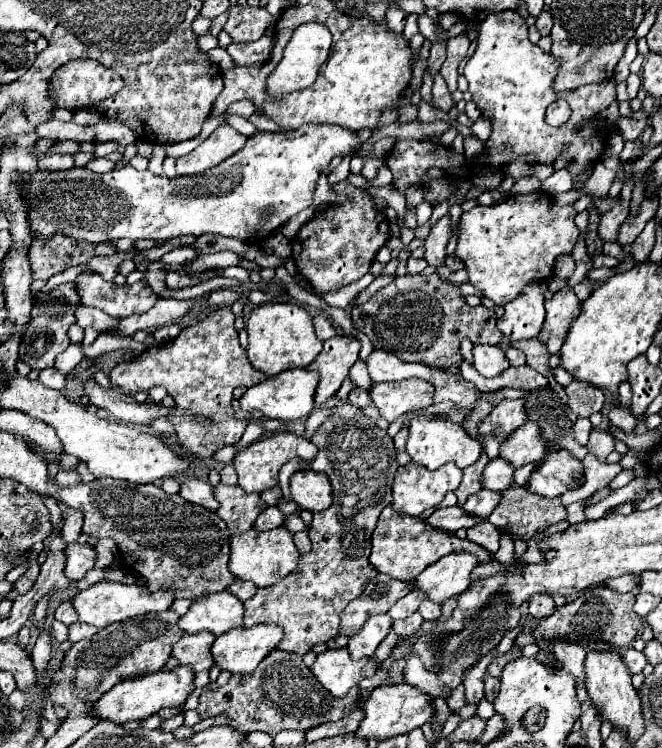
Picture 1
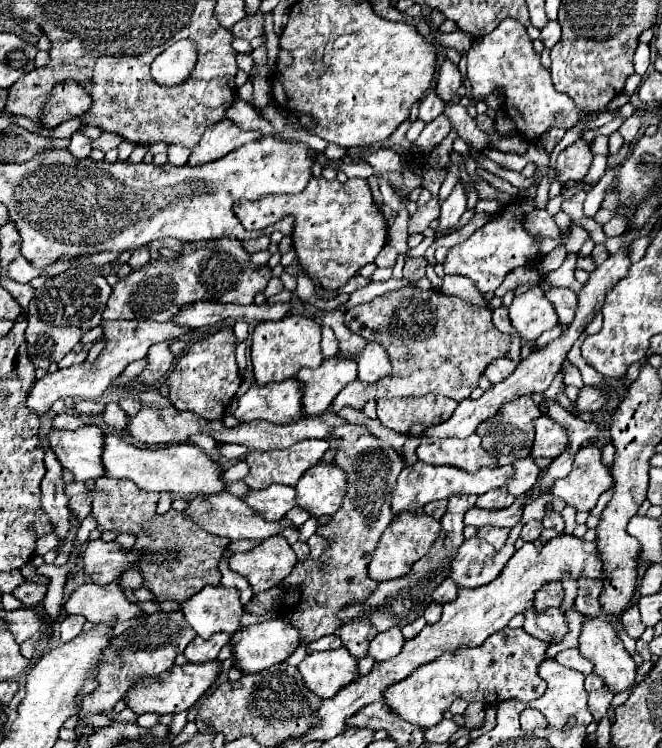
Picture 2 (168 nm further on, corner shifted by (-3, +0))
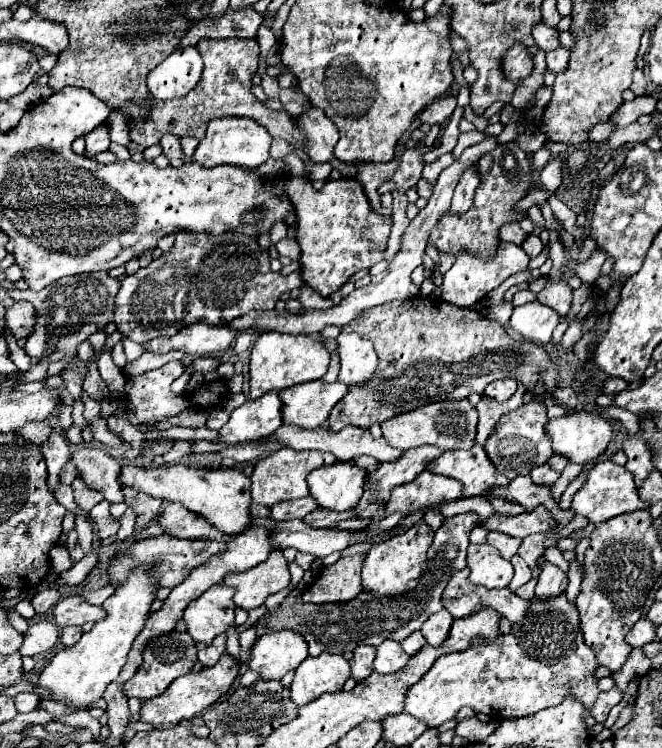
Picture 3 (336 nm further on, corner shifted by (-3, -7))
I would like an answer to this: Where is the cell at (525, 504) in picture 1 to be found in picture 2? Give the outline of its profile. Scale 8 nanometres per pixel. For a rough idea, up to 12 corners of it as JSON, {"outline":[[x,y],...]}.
{"outline":[[531,520],[521,528],[519,538],[535,542],[543,532],[543,524]]}

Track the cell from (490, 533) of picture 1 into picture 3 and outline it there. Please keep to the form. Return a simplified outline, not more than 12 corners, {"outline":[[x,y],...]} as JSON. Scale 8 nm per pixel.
{"outline":[[491,531],[487,543],[493,545],[503,559],[517,553],[519,539]]}

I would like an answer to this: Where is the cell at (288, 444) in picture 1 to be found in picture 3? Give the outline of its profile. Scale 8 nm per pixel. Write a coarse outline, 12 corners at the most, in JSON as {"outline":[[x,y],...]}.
{"outline":[[277,449],[255,465],[261,505],[309,495],[307,475],[337,457]]}

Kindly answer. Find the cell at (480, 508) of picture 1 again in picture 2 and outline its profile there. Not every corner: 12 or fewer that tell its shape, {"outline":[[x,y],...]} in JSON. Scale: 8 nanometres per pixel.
{"outline":[[489,490],[477,498],[487,510],[511,506],[515,496],[507,490]]}

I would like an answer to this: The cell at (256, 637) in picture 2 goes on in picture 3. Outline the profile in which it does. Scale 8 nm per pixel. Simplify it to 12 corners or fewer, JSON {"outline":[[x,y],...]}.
{"outline":[[299,633],[257,637],[247,661],[261,679],[281,679],[309,653]]}

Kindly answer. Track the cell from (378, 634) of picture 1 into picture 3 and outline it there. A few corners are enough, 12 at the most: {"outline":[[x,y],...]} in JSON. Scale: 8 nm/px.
{"outline":[[397,641],[377,647],[375,671],[395,673],[407,665],[409,655]]}

